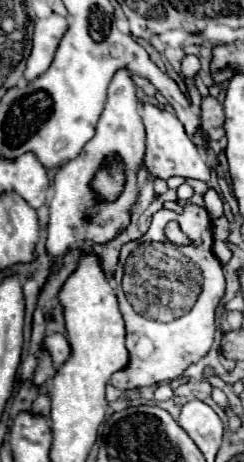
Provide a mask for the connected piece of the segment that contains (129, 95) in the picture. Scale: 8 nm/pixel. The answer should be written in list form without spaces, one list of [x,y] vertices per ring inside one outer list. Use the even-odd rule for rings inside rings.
[[[119,70],[109,88],[105,108],[97,122],[95,136],[85,144],[83,152],[73,160],[63,164],[55,176],[55,196],[49,204],[49,222],[47,222],[47,240],[45,248],[53,260],[53,270],[59,270],[63,264],[63,256],[71,250],[71,246],[79,246],[83,242],[107,244],[115,236],[119,236],[129,226],[129,214],[137,200],[137,174],[143,166],[145,156],[145,128],[139,116],[139,102],[135,96],[135,86],[129,78],[127,70]],[[107,158],[121,158],[125,162],[127,184],[117,202],[103,202],[91,190],[91,178],[101,168],[101,162]]]

